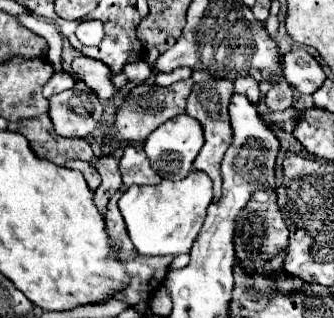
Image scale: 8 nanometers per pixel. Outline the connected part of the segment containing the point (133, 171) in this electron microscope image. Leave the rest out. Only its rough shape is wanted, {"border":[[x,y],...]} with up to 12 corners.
{"border":[[143,142],[125,146],[119,162],[123,186],[157,184]]}

